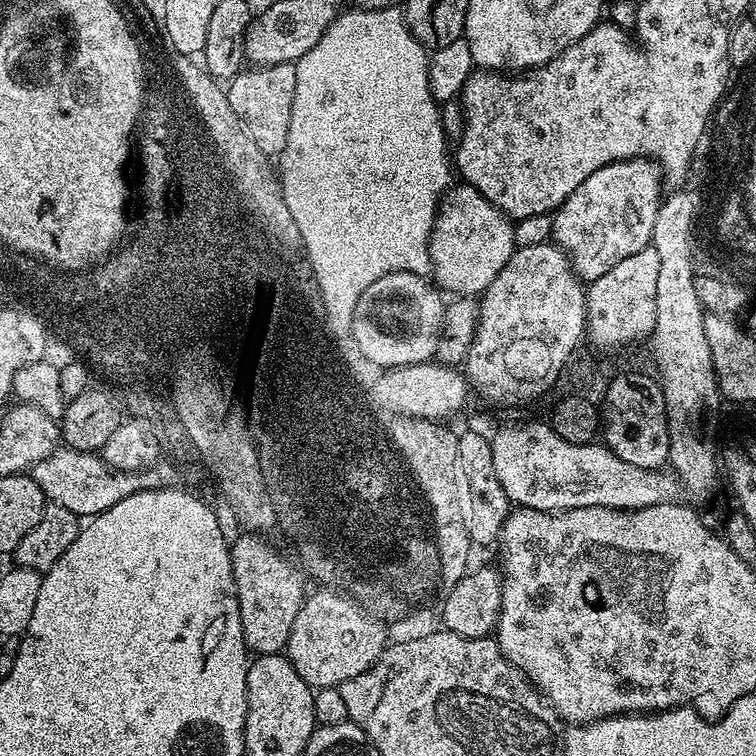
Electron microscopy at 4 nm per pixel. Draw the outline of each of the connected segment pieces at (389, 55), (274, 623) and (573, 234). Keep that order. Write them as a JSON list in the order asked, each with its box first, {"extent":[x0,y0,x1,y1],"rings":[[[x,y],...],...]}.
[{"extent":[279,7,450,338],"rings":[[[399,7],[360,8],[356,12],[341,11],[340,15],[322,34],[320,41],[307,52],[302,59],[295,61],[296,85],[294,86],[294,110],[290,110],[290,134],[286,134],[286,146],[279,153],[284,159],[284,186],[287,192],[288,205],[292,214],[300,223],[305,240],[311,248],[312,260],[315,261],[316,273],[320,283],[318,300],[324,303],[324,328],[329,337],[344,338],[351,333],[354,306],[358,306],[358,298],[362,298],[362,290],[370,286],[370,282],[378,282],[391,272],[413,272],[419,276],[429,275],[432,260],[428,256],[428,240],[432,236],[432,223],[436,221],[436,213],[441,200],[449,191],[448,164],[450,168],[450,148],[444,141],[444,124],[440,121],[441,105],[432,97],[430,78],[428,77],[429,53],[423,44],[418,43],[408,28],[408,21]]]},{"extent":[230,532,306,656],"rings":[[[248,532],[230,544],[232,573],[242,618],[244,643],[253,653],[275,656],[283,653],[294,627],[306,589],[300,572],[263,535]]]},{"extent":[552,156,662,282],"rings":[[[633,156],[628,160],[616,160],[613,164],[607,164],[590,173],[586,182],[582,182],[582,186],[578,186],[578,190],[574,190],[574,194],[567,196],[563,204],[555,209],[552,216],[555,243],[564,249],[581,281],[591,282],[602,278],[602,274],[606,274],[610,266],[651,245],[655,218],[662,201],[660,180],[662,181],[662,169],[652,158]]]}]

